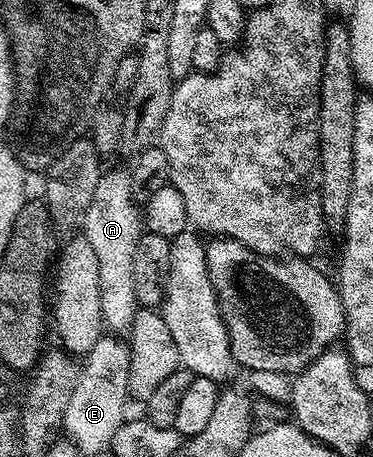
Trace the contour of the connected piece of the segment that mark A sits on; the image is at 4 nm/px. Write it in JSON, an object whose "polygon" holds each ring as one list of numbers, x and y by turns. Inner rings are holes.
{"polygon":[[112,171,101,174,94,189,94,197,84,215,83,238,90,241,94,257,98,257,100,270,100,300,105,328,112,333,127,333,138,310,138,300,134,289,132,266,134,253,142,234,142,215,132,197,132,180,129,172],[112,330,112,331,111,331]]}

